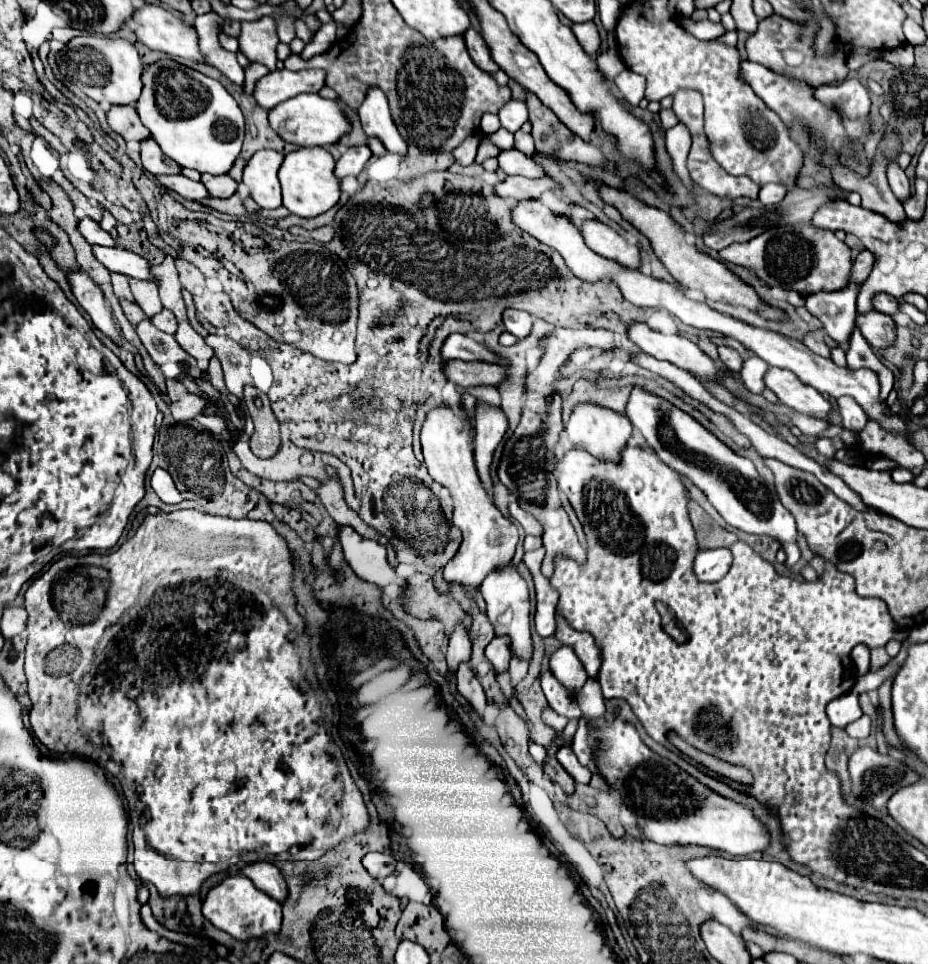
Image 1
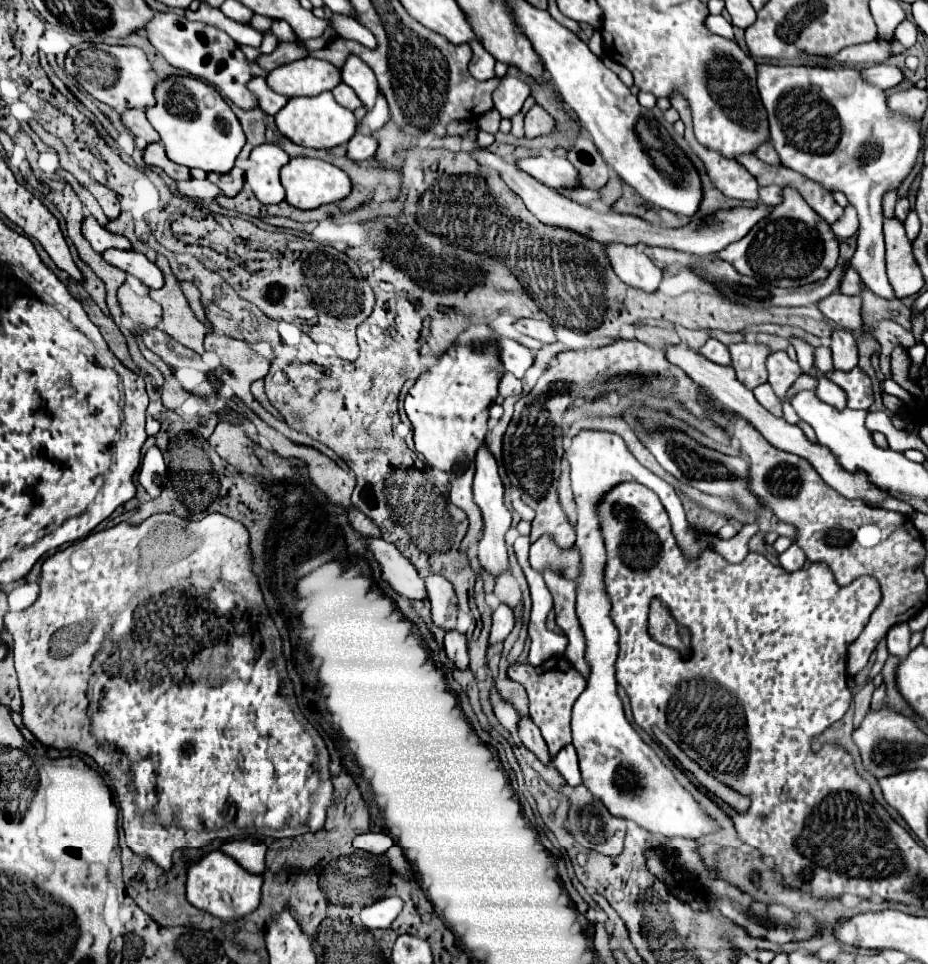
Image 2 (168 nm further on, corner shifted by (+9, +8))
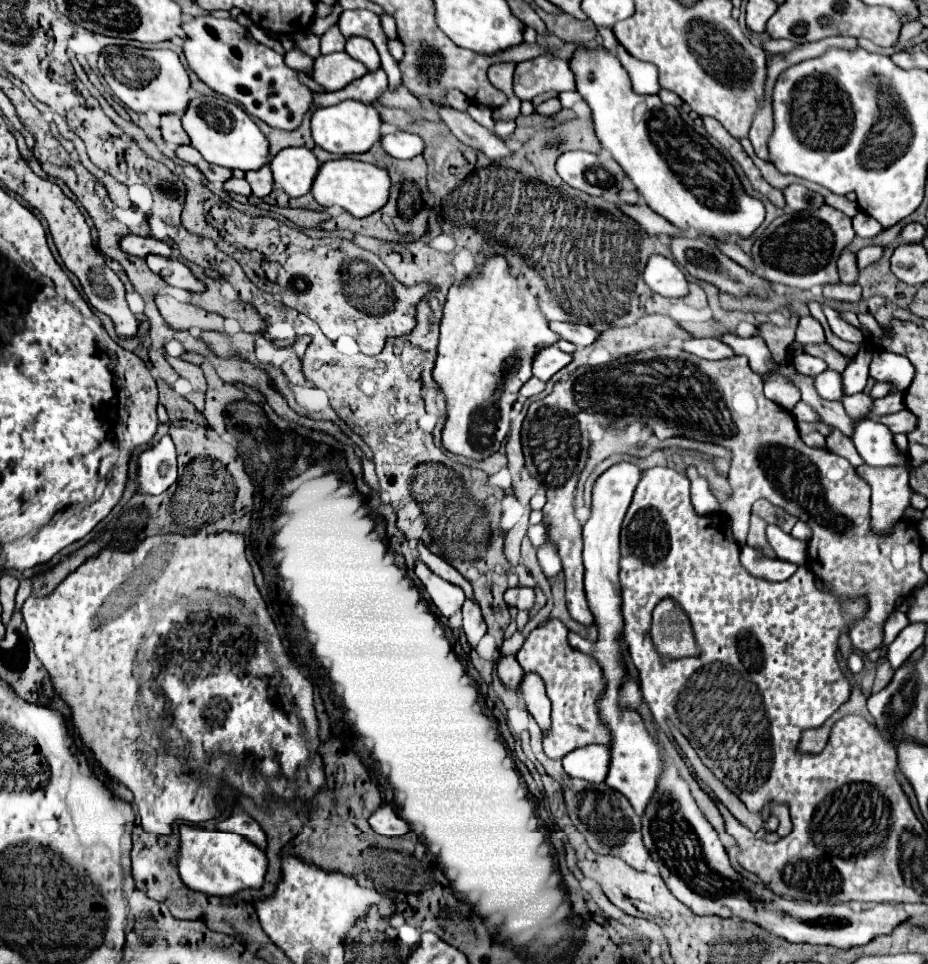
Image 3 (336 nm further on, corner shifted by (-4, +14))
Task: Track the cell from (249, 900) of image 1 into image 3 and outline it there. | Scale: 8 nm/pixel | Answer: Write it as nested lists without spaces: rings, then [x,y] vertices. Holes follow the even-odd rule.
[[[180,824],[178,872],[182,882],[192,890],[210,896],[232,896],[238,890],[262,886],[266,874],[266,856],[262,848],[240,834]]]

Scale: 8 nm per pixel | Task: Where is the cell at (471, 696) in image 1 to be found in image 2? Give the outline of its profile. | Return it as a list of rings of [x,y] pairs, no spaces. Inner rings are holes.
[[[447,632],[445,634],[445,654],[455,664],[457,670],[467,670],[469,668],[467,642],[459,632]]]

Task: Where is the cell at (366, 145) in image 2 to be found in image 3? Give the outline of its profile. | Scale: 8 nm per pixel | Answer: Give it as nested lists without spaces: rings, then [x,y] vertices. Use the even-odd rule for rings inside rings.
[[[394,132],[394,134],[384,134],[384,140],[380,142],[382,148],[400,160],[410,160],[418,154],[424,152],[424,140],[416,134],[408,134],[408,132]]]

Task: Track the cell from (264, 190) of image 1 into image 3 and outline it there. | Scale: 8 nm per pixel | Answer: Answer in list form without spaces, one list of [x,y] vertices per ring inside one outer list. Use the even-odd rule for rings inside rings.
[[[300,146],[280,150],[272,158],[270,168],[274,174],[274,182],[280,184],[292,198],[298,198],[310,192],[320,162],[306,146]]]

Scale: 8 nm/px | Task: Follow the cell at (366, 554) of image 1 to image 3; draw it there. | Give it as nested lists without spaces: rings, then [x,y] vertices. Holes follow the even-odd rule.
[[[420,560],[416,562],[416,576],[422,580],[424,588],[428,590],[432,602],[442,612],[442,616],[452,618],[462,608],[464,592],[458,586],[442,580],[434,572],[430,572],[430,568],[426,564],[422,564]]]

